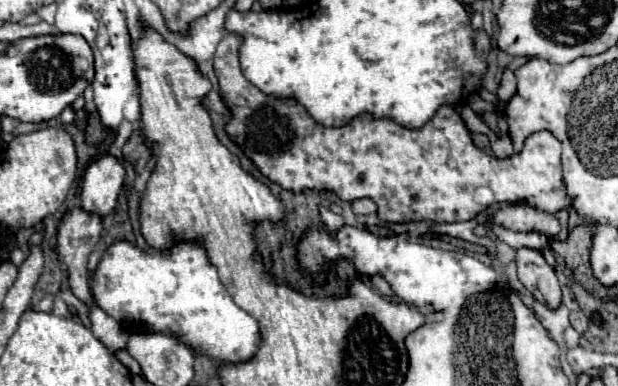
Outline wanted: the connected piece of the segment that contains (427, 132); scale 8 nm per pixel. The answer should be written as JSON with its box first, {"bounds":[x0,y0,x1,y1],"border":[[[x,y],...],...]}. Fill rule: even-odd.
{"bounds":[214,34,572,222],"border":[[[228,34],[228,42],[220,42],[214,54],[214,72],[220,84],[220,96],[228,110],[232,112],[226,134],[234,144],[242,146],[244,154],[256,164],[256,168],[276,182],[278,186],[302,192],[302,190],[332,190],[342,200],[358,200],[372,198],[378,206],[378,216],[388,222],[408,222],[408,220],[430,220],[430,222],[466,222],[476,218],[478,204],[474,202],[474,190],[480,186],[488,186],[494,192],[496,202],[522,202],[536,206],[544,212],[560,212],[572,206],[572,198],[566,192],[562,180],[562,164],[560,164],[560,142],[550,132],[536,132],[525,141],[522,152],[510,158],[494,158],[484,154],[474,146],[468,128],[464,126],[460,114],[452,106],[440,106],[430,122],[422,128],[406,128],[394,122],[392,118],[372,118],[370,114],[356,116],[350,124],[340,128],[328,128],[316,122],[308,110],[296,102],[294,98],[278,98],[272,94],[264,94],[254,84],[250,84],[240,72],[240,58],[236,40],[238,34]]]}

